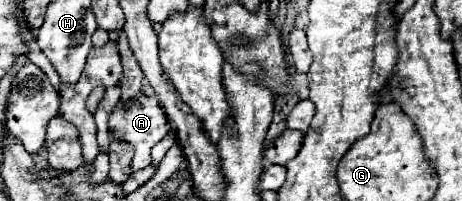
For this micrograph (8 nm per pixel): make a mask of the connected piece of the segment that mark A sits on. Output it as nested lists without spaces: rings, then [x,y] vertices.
[[[139,91],[135,95],[135,99],[131,99],[129,103],[121,103],[121,101],[117,103],[113,113],[109,115],[109,131],[111,131],[113,139],[131,143],[135,147],[135,155],[133,155],[133,163],[131,163],[133,173],[139,169],[145,169],[153,163],[151,149],[153,149],[153,145],[157,145],[167,135],[167,131],[169,131],[167,123],[169,123],[167,113],[163,111],[157,97],[149,97],[143,91]]]

